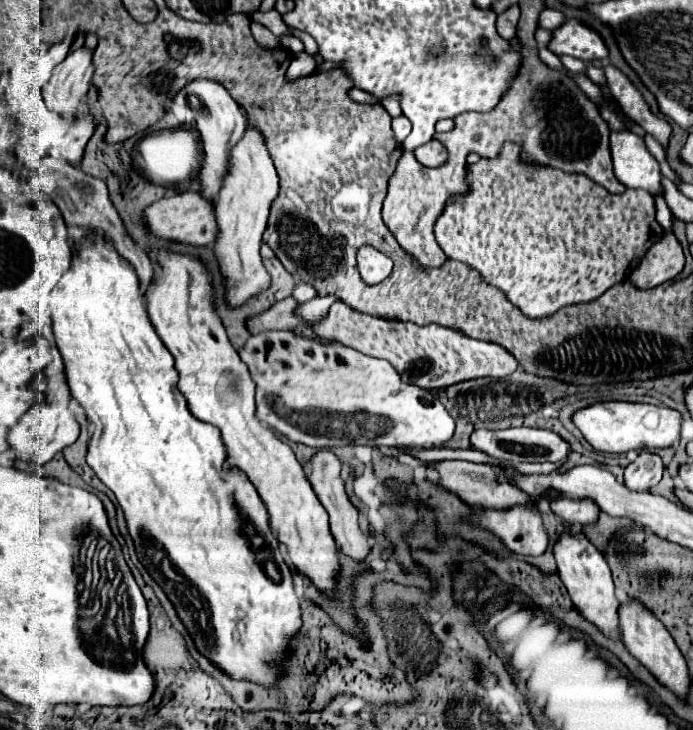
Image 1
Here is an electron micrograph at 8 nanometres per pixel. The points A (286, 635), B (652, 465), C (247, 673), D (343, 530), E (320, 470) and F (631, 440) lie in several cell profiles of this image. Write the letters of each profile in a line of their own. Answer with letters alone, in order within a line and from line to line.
A C
B
D E
F

